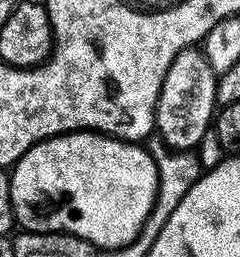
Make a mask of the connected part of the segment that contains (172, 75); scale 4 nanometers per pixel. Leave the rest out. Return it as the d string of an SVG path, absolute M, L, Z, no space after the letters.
M193 47L179 53L162 87L156 108L157 132L162 135L165 145L173 152L193 152L198 145L213 132L214 118L218 113L216 87L218 75L214 67L210 67L208 56L203 50Z

